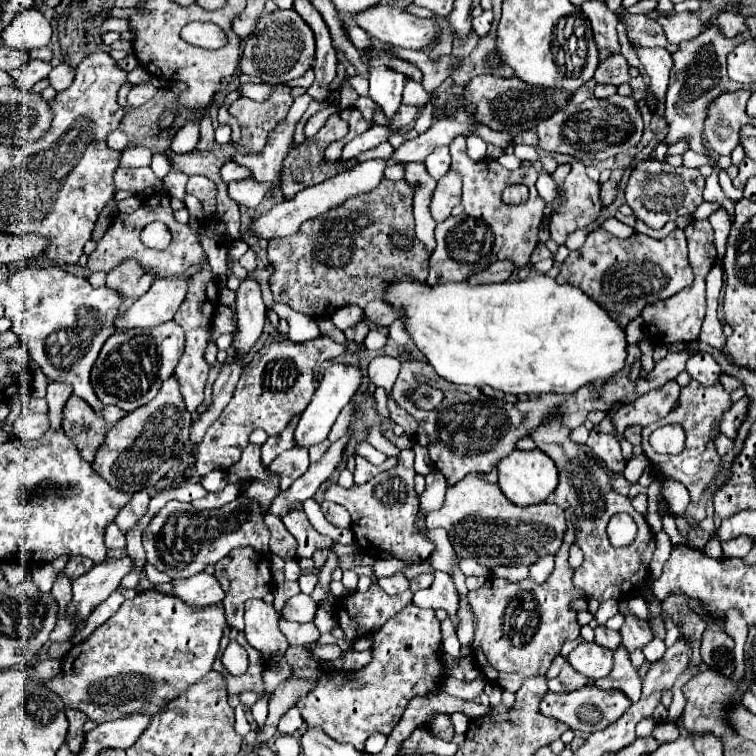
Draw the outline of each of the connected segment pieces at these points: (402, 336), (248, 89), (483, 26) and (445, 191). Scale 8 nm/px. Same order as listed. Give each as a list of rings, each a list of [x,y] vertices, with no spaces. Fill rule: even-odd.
[[[397,319],[397,321],[393,321],[391,327],[389,327],[389,337],[391,337],[397,345],[407,345],[407,343],[411,341],[411,335],[407,333],[407,329],[405,329],[403,323],[405,323],[403,319]]]
[[[267,83],[243,85],[243,87],[239,87],[239,93],[241,93],[243,97],[249,97],[249,99],[253,99],[253,101],[265,101],[265,99],[269,99],[269,97],[271,97],[271,93],[273,93],[273,87],[271,87],[271,85],[267,85]]]
[[[485,11],[481,17],[473,19],[473,29],[477,31],[479,37],[487,35],[489,29],[491,29],[491,25],[493,25],[493,11]]]
[[[449,171],[443,179],[439,179],[431,199],[431,215],[435,223],[437,225],[443,223],[451,215],[451,209],[457,207],[459,203],[461,203],[461,177]]]

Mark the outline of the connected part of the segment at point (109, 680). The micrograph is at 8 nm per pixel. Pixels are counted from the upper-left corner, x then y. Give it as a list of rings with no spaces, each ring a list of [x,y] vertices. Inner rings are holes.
[[[159,591],[137,593],[135,599],[125,601],[119,607],[119,613],[115,613],[111,619],[99,625],[85,641],[81,641],[81,647],[73,649],[77,651],[77,661],[73,659],[69,671],[61,669],[61,673],[45,681],[43,685],[49,691],[57,693],[69,709],[77,709],[97,723],[121,719],[133,713],[155,715],[183,689],[197,683],[205,673],[211,671],[225,629],[227,629],[227,621],[221,603],[195,611],[189,605],[185,605],[181,599],[163,595]]]

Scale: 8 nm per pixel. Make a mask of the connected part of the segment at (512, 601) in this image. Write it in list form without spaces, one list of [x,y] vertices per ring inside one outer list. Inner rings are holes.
[[[567,547],[559,549],[555,569],[543,585],[535,585],[529,577],[519,583],[489,577],[483,587],[469,591],[469,603],[479,621],[471,651],[479,671],[493,685],[505,691],[517,691],[517,681],[531,675],[545,675],[553,659],[559,657],[563,643],[579,637],[581,627],[569,603],[583,595],[571,583],[573,571],[567,565],[567,555]]]

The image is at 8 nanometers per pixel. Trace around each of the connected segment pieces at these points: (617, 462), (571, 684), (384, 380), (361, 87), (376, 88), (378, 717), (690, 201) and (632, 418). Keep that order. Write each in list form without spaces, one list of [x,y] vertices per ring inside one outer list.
[[[591,431],[589,439],[587,439],[587,447],[589,447],[589,453],[595,459],[599,459],[601,463],[605,463],[607,469],[611,469],[613,473],[623,473],[625,459],[621,455],[621,445],[615,435]]]
[[[565,663],[565,665],[563,665],[563,669],[561,669],[561,673],[559,673],[559,679],[565,683],[567,691],[581,689],[581,687],[585,687],[585,685],[587,685],[587,681],[589,681],[585,675],[577,673],[569,663]]]
[[[379,355],[379,357],[373,357],[369,361],[369,379],[377,385],[377,387],[385,387],[387,389],[387,395],[391,393],[391,387],[399,375],[399,367],[401,367],[401,361],[397,357],[389,357],[389,355]]]
[[[343,77],[343,81],[341,81],[339,87],[343,87],[345,83],[349,83],[359,95],[367,95],[367,81],[363,77]]]
[[[385,65],[369,67],[369,97],[383,107],[387,117],[391,117],[399,109],[405,83],[407,79],[401,73]]]
[[[407,605],[391,617],[377,635],[373,635],[373,659],[359,671],[321,673],[319,685],[309,697],[297,703],[307,725],[319,725],[331,739],[351,743],[363,751],[363,743],[375,731],[391,733],[401,719],[403,709],[415,695],[431,695],[445,677],[439,657],[441,629],[433,609]]]
[[[643,159],[629,175],[625,201],[637,219],[645,221],[653,229],[661,229],[667,221],[675,221],[679,215],[691,215],[703,203],[703,185],[705,177],[699,173],[699,169],[689,169],[685,165],[671,167],[665,161]]]
[[[673,379],[673,381],[667,381],[659,389],[645,393],[635,403],[619,407],[611,419],[615,433],[621,437],[625,433],[625,429],[631,425],[643,425],[645,427],[645,425],[651,425],[651,423],[667,417],[667,413],[673,411],[675,403],[679,399],[679,389],[681,387]]]

